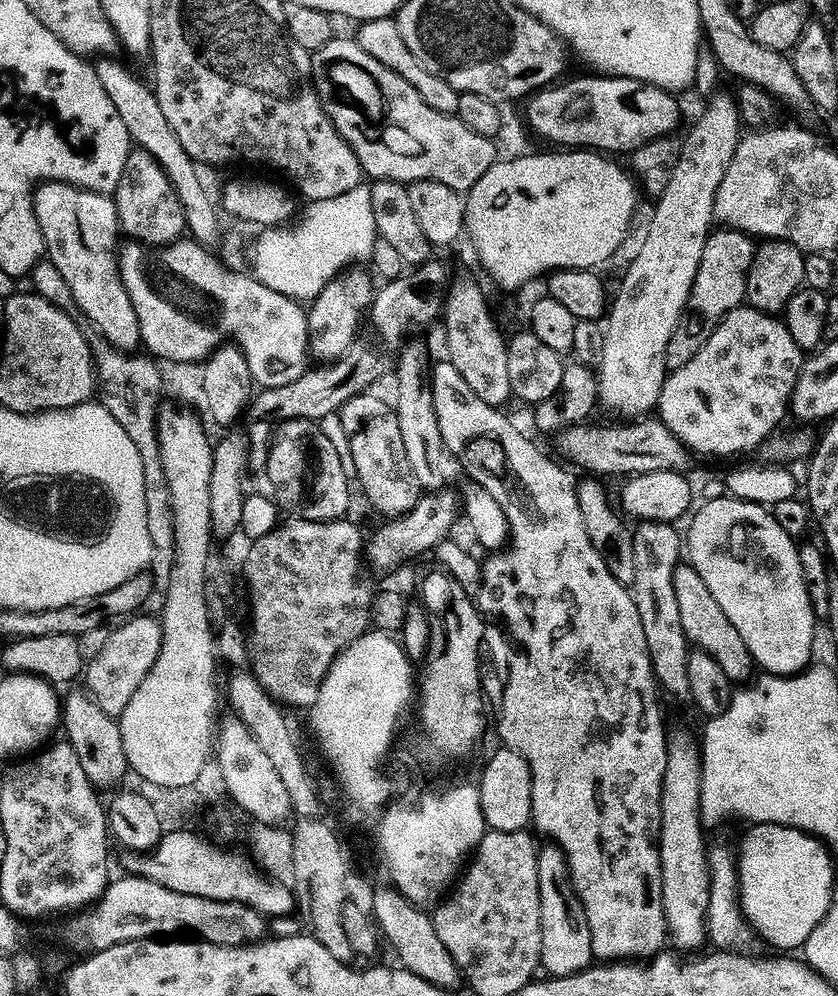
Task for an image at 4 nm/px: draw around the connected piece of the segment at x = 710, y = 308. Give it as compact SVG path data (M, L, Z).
M731 230L713 231L706 242L706 250L702 254L702 266L698 270L698 278L694 282L692 297L688 303L691 315L696 315L698 319L709 326L720 324L724 317L736 311L745 303L748 295L748 272L752 268L752 261L756 258L757 245L743 232L733 232Z

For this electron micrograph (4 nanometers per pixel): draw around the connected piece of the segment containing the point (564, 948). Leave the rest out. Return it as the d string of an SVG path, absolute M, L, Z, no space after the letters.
M555 846L539 849L538 885L541 891L541 965L551 977L574 976L593 965L595 956L590 938L590 926L586 910L572 885L572 875L568 869L568 859L561 848Z

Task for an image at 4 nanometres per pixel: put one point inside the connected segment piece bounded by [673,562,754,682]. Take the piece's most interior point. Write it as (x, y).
(707, 629)

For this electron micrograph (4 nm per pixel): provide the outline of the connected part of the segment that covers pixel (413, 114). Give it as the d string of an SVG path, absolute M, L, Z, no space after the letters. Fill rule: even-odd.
M333 38L312 56L312 78L316 82L340 80L336 76L338 68L340 72L358 74L358 80L368 80L374 86L368 88L366 84L366 92L370 90L374 94L374 100L362 94L362 100L330 100L327 104L362 106L360 124L366 124L372 144L370 150L360 150L362 154L358 154L358 148L353 148L356 145L354 140L350 141L349 146L364 167L365 177L373 181L392 180L395 184L405 186L429 180L448 186L455 192L467 194L474 186L478 186L478 182L482 182L486 170L498 163L496 140L487 140L474 134L474 130L467 128L457 115L438 114L438 110L426 106L410 82L394 74L394 70L386 70L378 58L370 58L370 54L366 54L366 50L362 50L355 39Z

